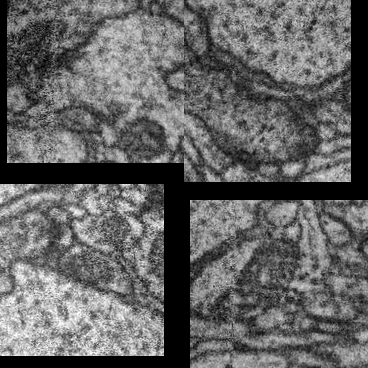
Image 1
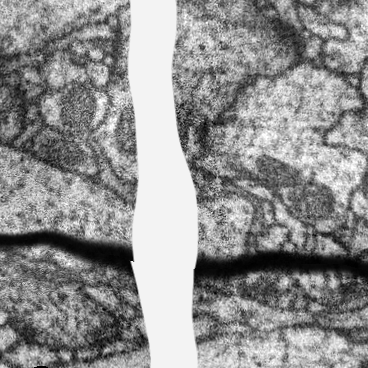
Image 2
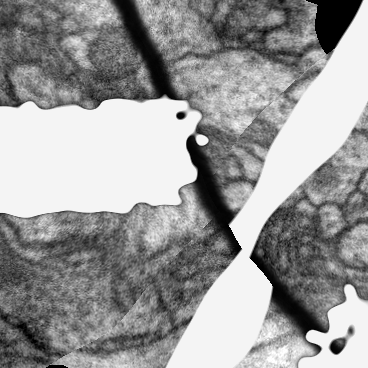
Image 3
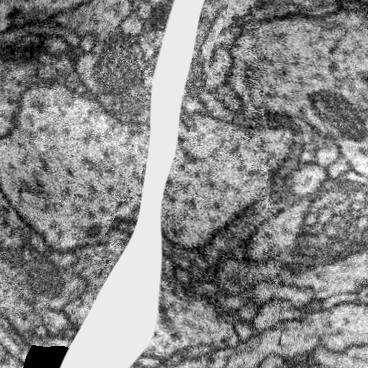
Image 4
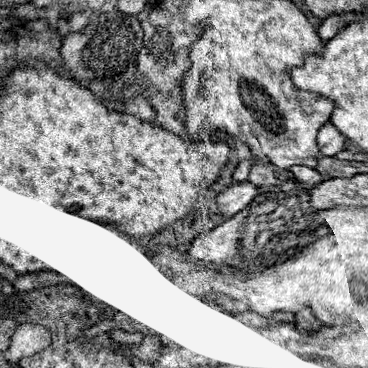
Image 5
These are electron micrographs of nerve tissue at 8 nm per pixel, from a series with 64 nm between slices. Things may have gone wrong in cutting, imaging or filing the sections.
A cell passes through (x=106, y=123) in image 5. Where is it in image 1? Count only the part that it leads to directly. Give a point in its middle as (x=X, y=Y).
(x=284, y=6)

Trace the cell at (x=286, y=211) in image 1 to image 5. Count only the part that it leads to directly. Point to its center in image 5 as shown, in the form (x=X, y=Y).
(x=231, y=202)

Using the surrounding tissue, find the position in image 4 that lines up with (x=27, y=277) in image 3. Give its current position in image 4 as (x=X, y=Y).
(x=53, y=283)

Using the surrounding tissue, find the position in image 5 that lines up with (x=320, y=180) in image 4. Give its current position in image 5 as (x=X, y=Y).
(x=251, y=196)

